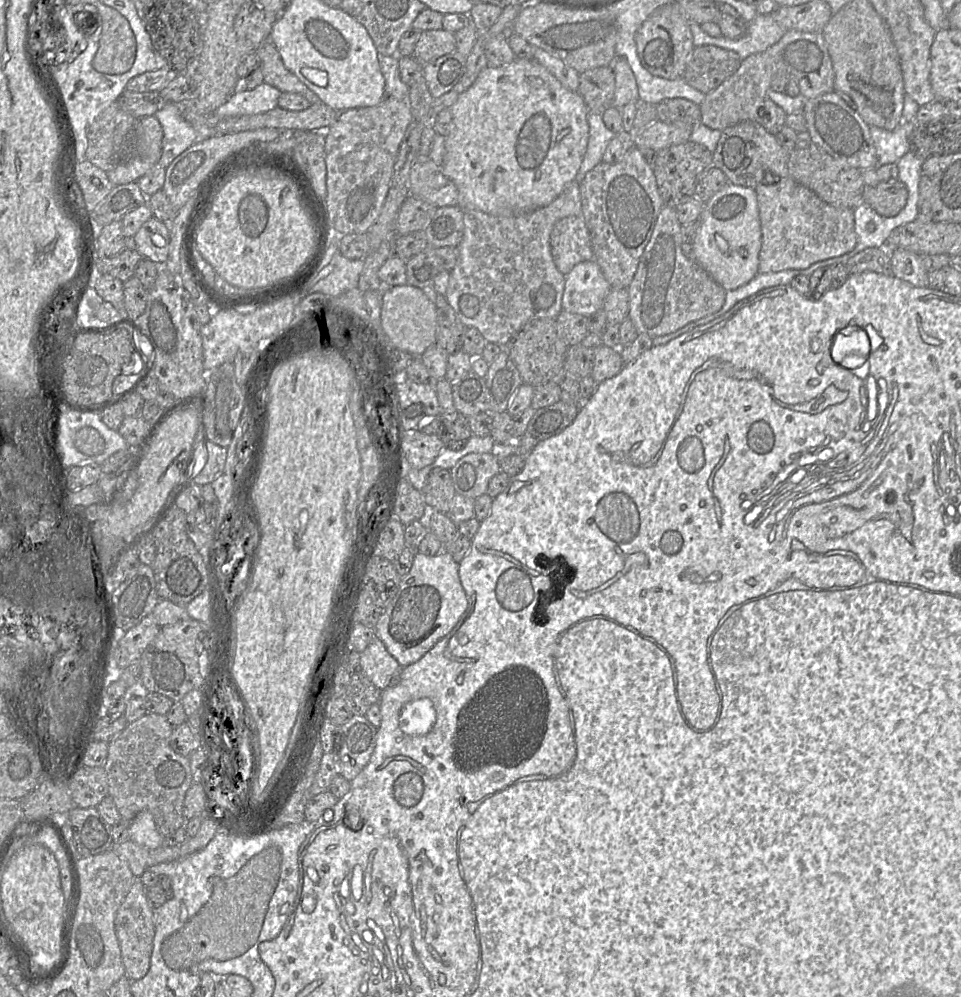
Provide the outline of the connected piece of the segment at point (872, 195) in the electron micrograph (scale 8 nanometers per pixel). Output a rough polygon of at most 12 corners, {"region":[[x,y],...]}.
{"region":[[906,185],[865,186],[863,202],[894,217],[908,200]]}

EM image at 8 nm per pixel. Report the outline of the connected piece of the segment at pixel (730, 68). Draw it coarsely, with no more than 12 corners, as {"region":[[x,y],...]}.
{"region":[[714,45],[697,46],[682,79],[706,95],[742,59]]}

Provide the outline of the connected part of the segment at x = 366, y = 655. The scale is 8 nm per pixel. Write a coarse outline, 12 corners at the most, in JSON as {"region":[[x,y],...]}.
{"region":[[378,638],[360,653],[361,671],[381,691],[401,667]]}

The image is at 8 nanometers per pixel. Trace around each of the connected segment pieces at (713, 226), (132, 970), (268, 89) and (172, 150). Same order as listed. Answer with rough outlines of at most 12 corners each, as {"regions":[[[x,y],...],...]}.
{"regions":[[[755,188],[704,204],[695,261],[726,291],[758,274]],[[135,879],[114,920],[125,976],[150,967],[155,924]],[[263,82],[236,91],[214,112],[219,119],[278,107],[281,92]],[[166,105],[154,116],[163,129],[166,169],[196,143],[198,133],[182,106]]]}

